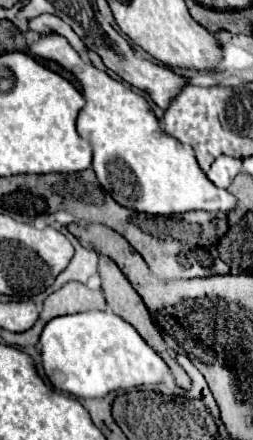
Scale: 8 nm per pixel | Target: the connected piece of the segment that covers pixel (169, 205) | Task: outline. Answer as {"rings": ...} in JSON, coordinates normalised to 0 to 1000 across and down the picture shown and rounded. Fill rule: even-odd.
{"rings":[[[233,77],[162,82],[154,95],[123,100],[123,118],[154,132],[233,141],[320,186],[336,241],[304,268],[304,300],[368,332],[368,386],[415,436],[462,464],[597,491],[755,477],[913,482],[937,473],[937,450],[897,432],[866,432],[802,395],[747,327],[636,295],[581,227],[514,193],[447,182],[368,145],[328,141],[289,105]]]}

